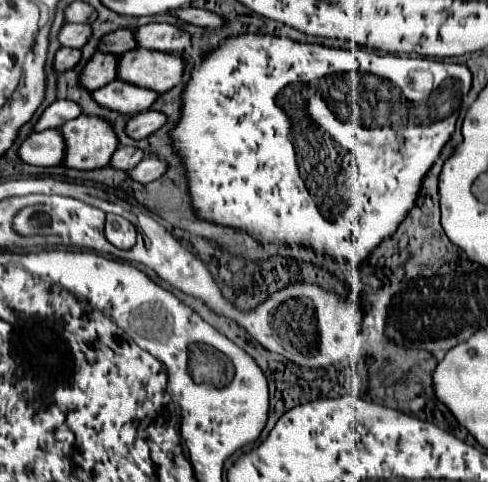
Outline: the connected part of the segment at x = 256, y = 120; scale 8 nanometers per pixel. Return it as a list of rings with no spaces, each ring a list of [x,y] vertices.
[[[248,34],[248,36],[228,38],[226,42],[220,44],[218,50],[210,52],[200,62],[198,70],[192,74],[190,82],[186,84],[182,94],[182,100],[184,100],[182,120],[172,132],[174,146],[178,148],[180,156],[184,156],[186,160],[192,206],[204,220],[244,228],[262,242],[308,244],[316,252],[330,254],[334,258],[346,258],[352,266],[358,266],[362,260],[366,260],[372,248],[376,248],[384,238],[396,232],[398,224],[406,218],[406,212],[414,206],[414,200],[420,190],[420,180],[428,172],[428,168],[436,162],[442,146],[450,140],[450,134],[456,128],[456,120],[460,116],[462,102],[468,96],[470,84],[472,84],[472,74],[468,66],[454,64],[454,62],[438,62],[428,58],[380,56],[374,51],[355,44],[349,50],[332,50],[320,44],[298,44],[290,38],[274,38],[274,36]]]

